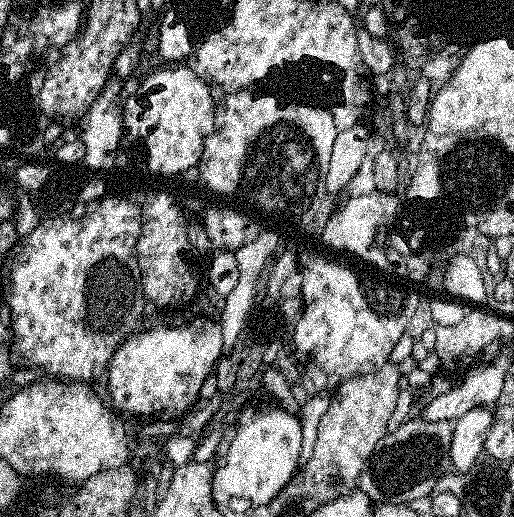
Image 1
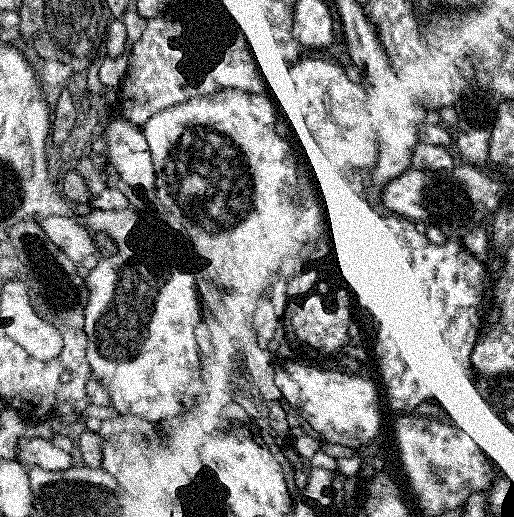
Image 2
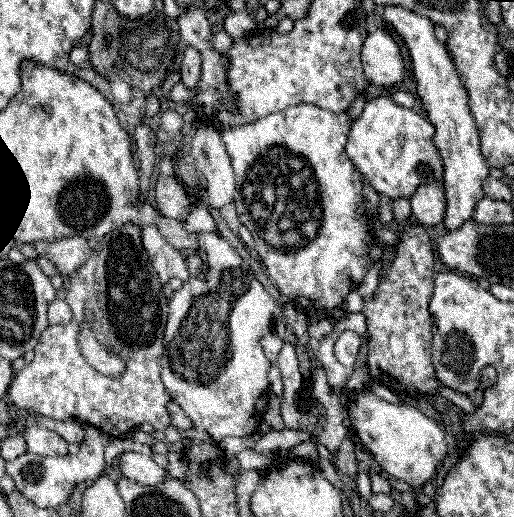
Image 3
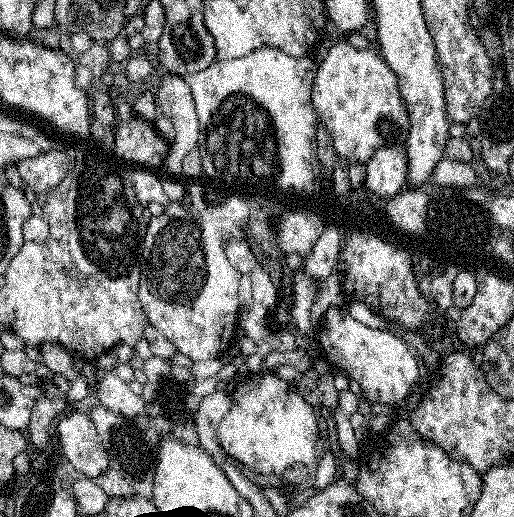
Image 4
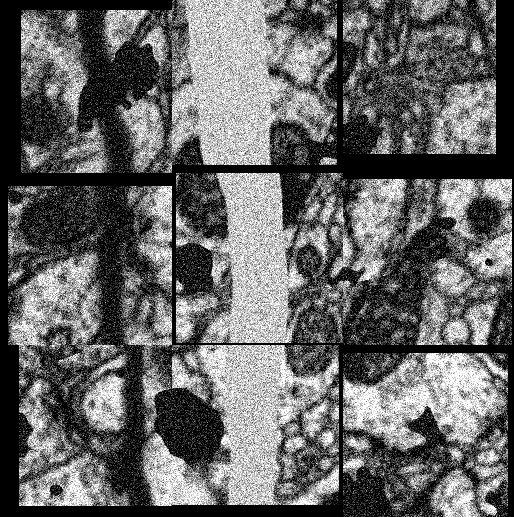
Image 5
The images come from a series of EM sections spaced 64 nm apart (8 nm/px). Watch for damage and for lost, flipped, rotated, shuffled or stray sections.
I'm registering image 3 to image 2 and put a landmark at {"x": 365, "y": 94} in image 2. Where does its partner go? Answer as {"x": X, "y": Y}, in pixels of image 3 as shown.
{"x": 435, "y": 132}

